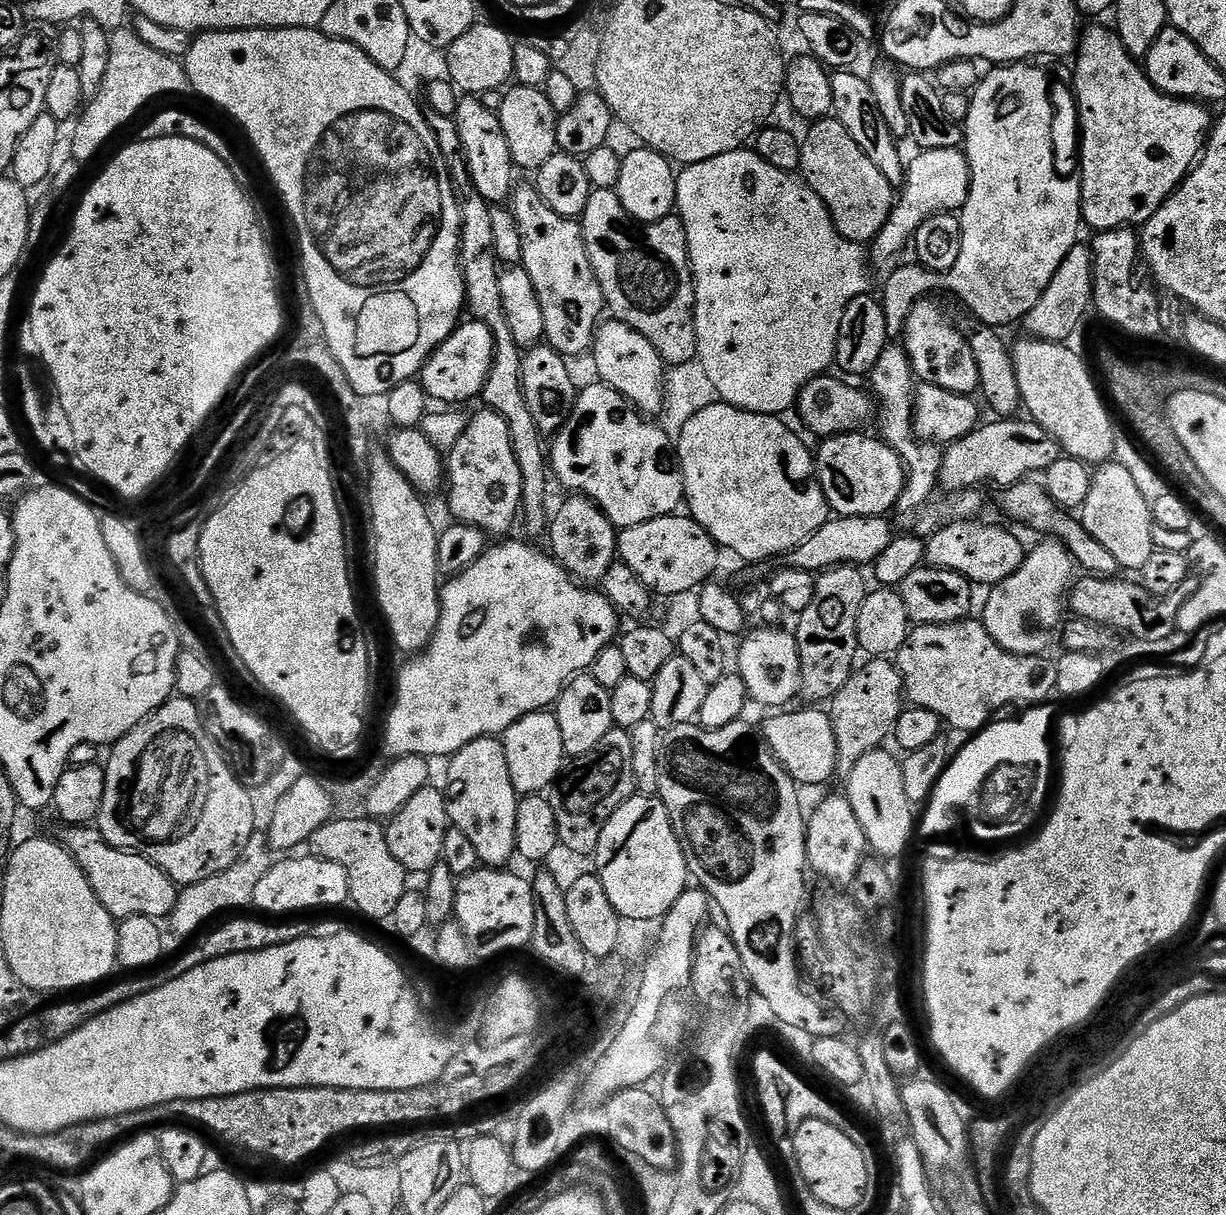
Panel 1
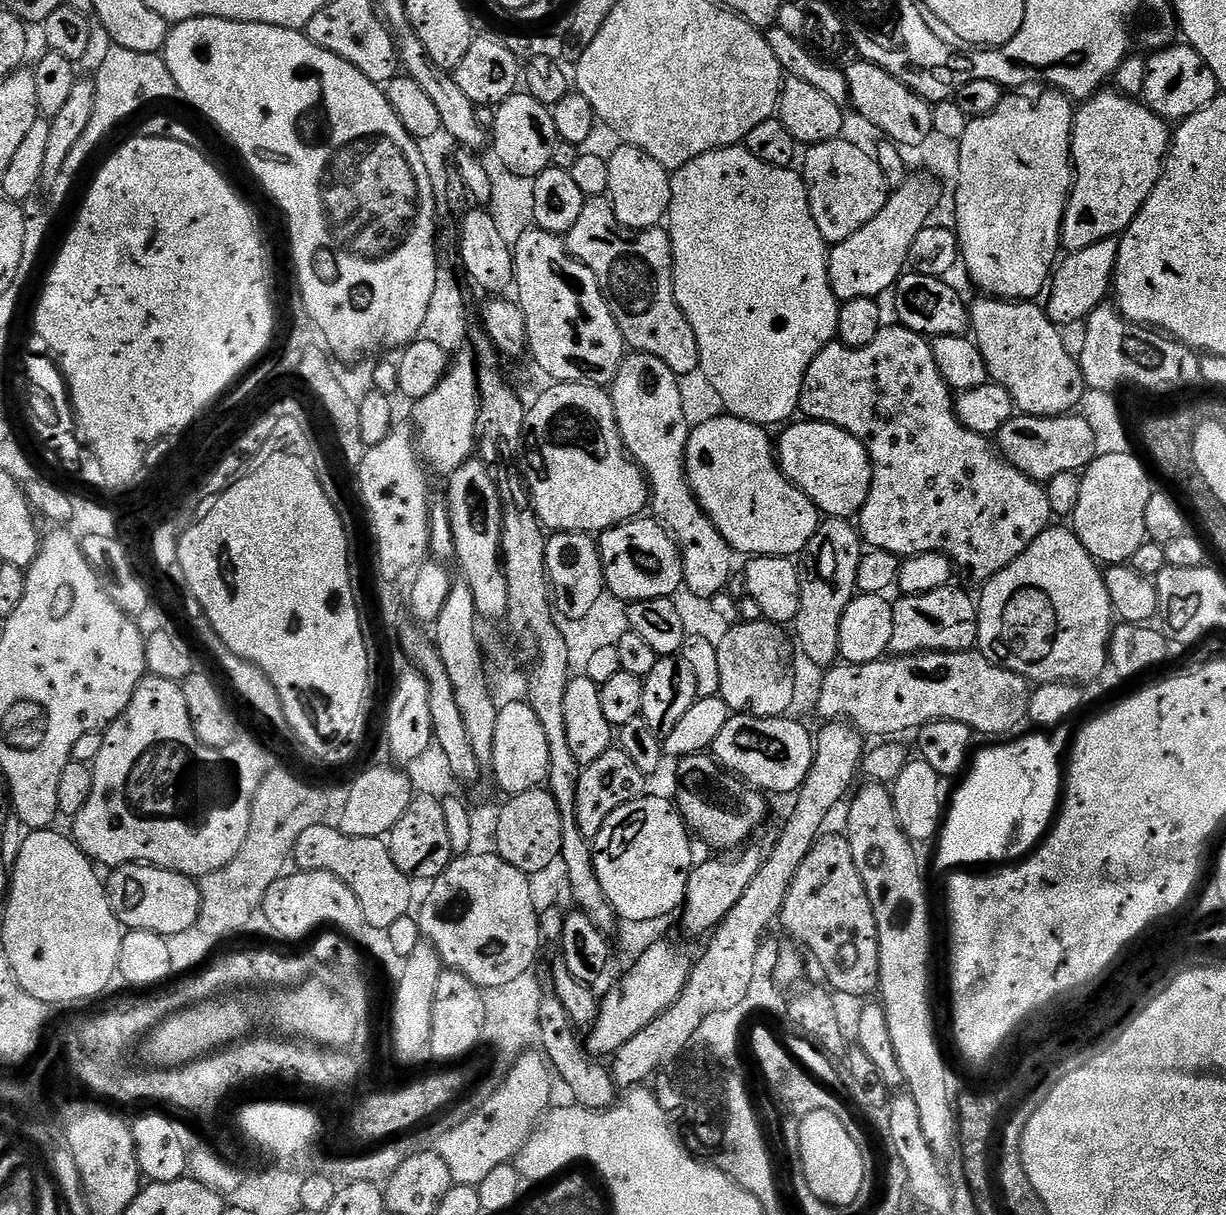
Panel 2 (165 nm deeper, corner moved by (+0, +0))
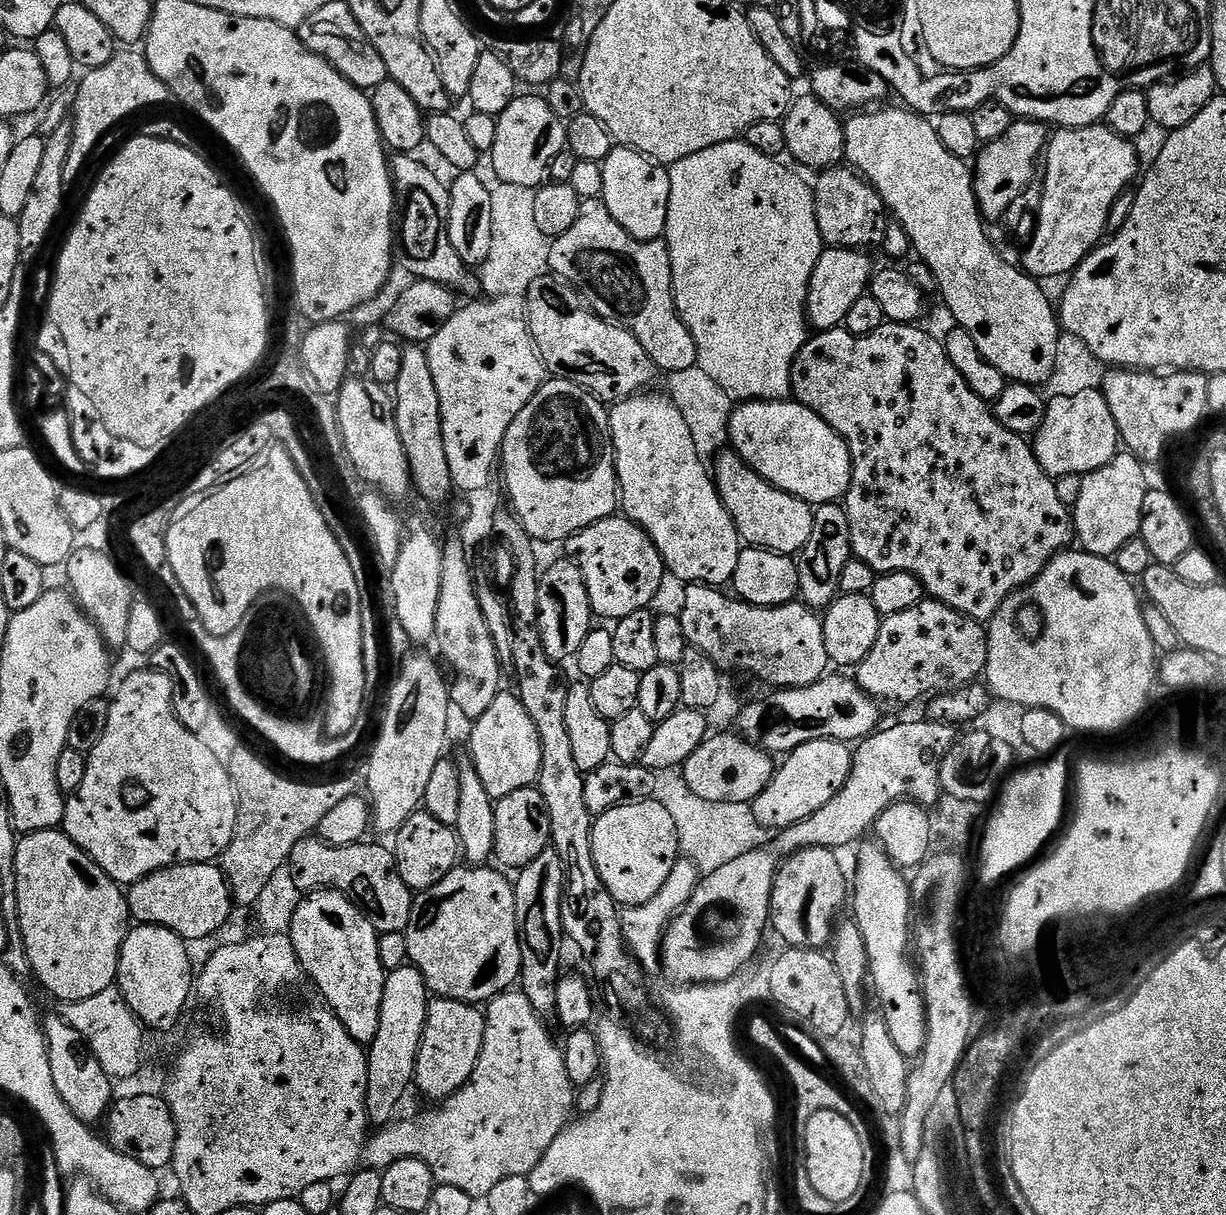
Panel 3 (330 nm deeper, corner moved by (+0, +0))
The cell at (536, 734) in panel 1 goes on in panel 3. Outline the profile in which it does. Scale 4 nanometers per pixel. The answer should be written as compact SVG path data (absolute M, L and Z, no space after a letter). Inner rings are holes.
M500 691L486 709L486 714L478 717L471 727L472 737L468 740L468 748L472 751L469 752L470 759L493 802L506 798L506 794L514 794L514 790L533 787L539 781L542 742L530 714L526 714L526 706L522 706L515 691Z

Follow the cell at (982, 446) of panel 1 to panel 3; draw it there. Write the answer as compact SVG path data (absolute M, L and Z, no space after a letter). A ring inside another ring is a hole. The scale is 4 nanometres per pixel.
M1100 388L1085 390L1073 397L1053 396L1047 405L1042 426L1034 433L1036 457L1047 476L1084 476L1106 466L1118 455L1122 444L1118 426Z

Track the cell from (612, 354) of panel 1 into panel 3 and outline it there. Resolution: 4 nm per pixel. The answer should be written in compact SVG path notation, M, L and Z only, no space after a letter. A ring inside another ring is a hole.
M637 394L619 401L608 417L612 450L616 454L619 507L623 515L635 520L654 542L664 560L665 569L684 584L727 585L734 574L734 566L738 566L738 554L742 547L738 530L716 492L716 482L710 475L709 465L698 456L689 427L678 406L667 394L648 395Z

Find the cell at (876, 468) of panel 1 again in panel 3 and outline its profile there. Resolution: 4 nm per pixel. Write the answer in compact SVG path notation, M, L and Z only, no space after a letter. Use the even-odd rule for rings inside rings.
M795 399L745 400L737 403L729 418L726 440L731 451L739 454L763 480L813 506L843 501L852 484L852 455L846 442L831 426L822 422L814 410L796 403Z

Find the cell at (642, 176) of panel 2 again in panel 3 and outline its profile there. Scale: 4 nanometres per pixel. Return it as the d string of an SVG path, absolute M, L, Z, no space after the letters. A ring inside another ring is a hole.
M613 147L612 153L602 162L602 190L606 210L610 210L614 222L618 222L618 226L622 226L626 234L639 240L658 240L663 237L666 230L666 214L670 206L670 174L665 165L657 164L649 156L644 156L632 148Z

